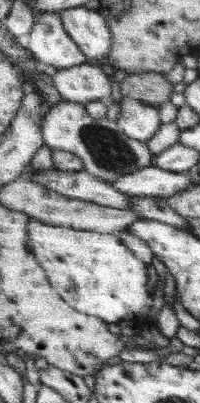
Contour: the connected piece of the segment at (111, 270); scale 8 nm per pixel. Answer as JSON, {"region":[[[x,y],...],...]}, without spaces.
{"region":[[[40,220],[28,224],[28,244],[36,260],[46,270],[52,288],[82,314],[98,316],[108,324],[132,320],[138,330],[148,326],[152,300],[146,294],[148,272],[144,262],[120,242],[118,234],[100,234],[74,230],[66,226],[50,226]]]}

